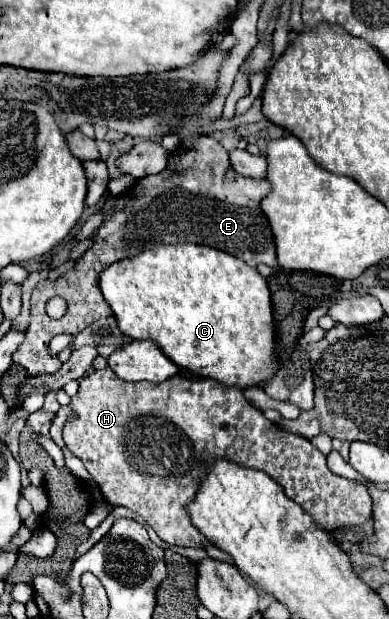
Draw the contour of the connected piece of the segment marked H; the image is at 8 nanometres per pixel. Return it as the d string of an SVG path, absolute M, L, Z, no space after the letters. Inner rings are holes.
M107 368L93 370L81 378L79 392L71 398L69 406L73 408L75 418L63 428L67 448L81 458L87 472L97 480L107 502L141 514L167 544L189 548L213 546L211 540L203 538L203 534L193 528L187 504L193 502L199 484L217 458L269 474L283 488L285 496L297 502L313 518L319 530L333 532L341 526L363 526L373 516L371 496L363 484L331 474L325 456L307 438L279 430L279 426L247 402L243 392L235 386L223 386L209 378L185 380L183 376L175 376L161 384L125 382L111 368Z

